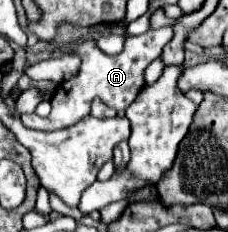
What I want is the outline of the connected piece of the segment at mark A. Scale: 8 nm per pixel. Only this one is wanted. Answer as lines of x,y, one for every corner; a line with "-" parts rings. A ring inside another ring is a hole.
173,25
157,29
157,31
147,31
147,33
137,35
137,37
127,37
125,49
121,53
117,53
117,55
105,55
103,51
99,51
93,45
93,41
83,41
75,49
83,59
81,69
73,79
63,81
59,85
59,89
53,93
53,97
51,97
53,109
51,109
49,117
41,119
35,113
21,115
23,125
25,127
47,127
47,131
71,127
71,125
79,123
81,119
89,117
91,103
93,103
95,97
99,97
107,107
113,107
117,111
127,109
127,105
133,103
133,99
137,97
139,89
145,85
145,81
143,81
145,67
159,57
161,49
169,43
169,39
173,39

